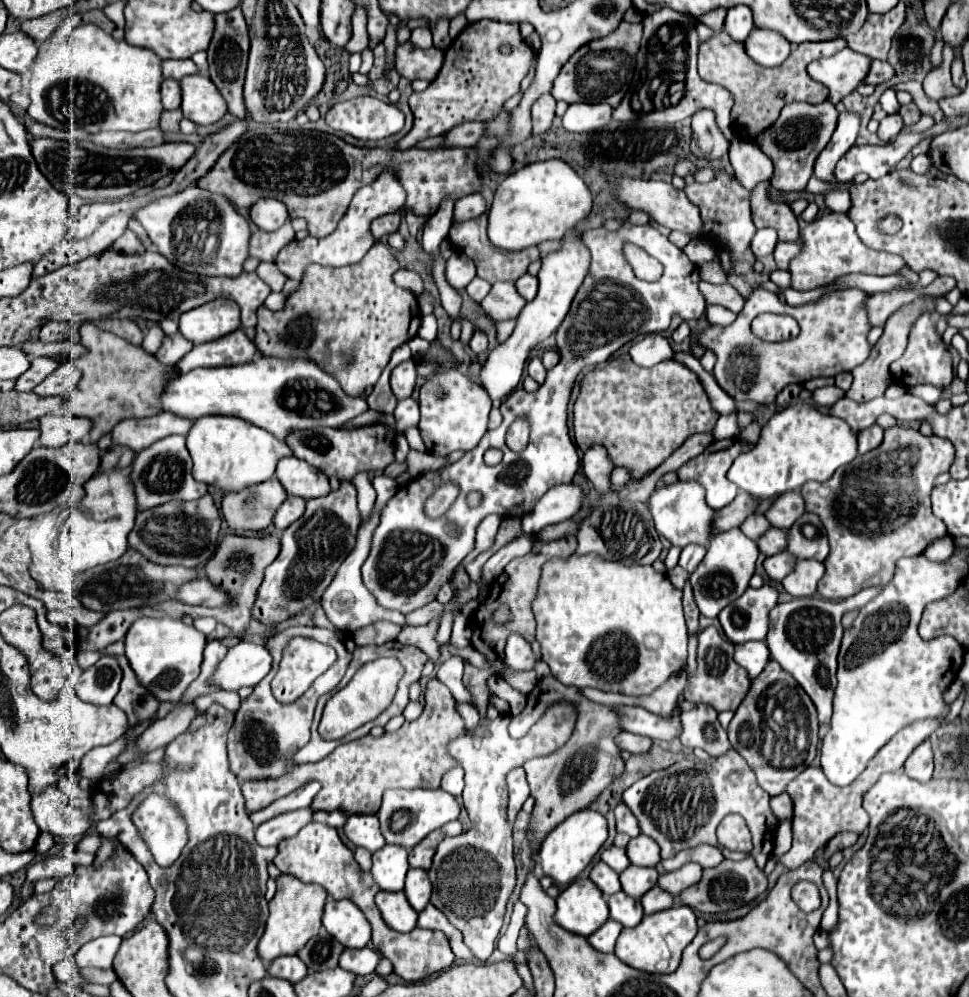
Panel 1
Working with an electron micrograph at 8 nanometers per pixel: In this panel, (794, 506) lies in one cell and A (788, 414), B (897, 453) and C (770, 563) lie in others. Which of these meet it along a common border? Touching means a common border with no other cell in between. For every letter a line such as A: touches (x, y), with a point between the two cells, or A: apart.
A: touches (785, 492)
B: touches (804, 500)
C: apart

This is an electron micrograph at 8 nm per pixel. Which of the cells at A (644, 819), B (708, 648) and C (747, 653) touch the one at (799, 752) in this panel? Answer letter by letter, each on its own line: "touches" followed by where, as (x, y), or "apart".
A: touches (752, 771)
B: touches (744, 695)
C: touches (762, 671)

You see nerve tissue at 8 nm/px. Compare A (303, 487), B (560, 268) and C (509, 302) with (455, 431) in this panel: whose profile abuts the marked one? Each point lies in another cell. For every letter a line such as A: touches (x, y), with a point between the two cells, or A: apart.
A: apart
B: touches (486, 391)
C: apart

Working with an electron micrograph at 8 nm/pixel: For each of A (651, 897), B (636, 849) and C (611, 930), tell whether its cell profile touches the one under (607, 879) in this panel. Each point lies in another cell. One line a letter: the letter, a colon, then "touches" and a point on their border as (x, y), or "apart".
A: apart
B: apart
C: apart

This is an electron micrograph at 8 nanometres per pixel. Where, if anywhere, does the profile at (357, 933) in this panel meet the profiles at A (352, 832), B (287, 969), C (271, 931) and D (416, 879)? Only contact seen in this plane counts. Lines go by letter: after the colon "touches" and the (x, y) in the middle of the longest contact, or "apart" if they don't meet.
A: apart
B: apart
C: touches (322, 913)
D: apart

